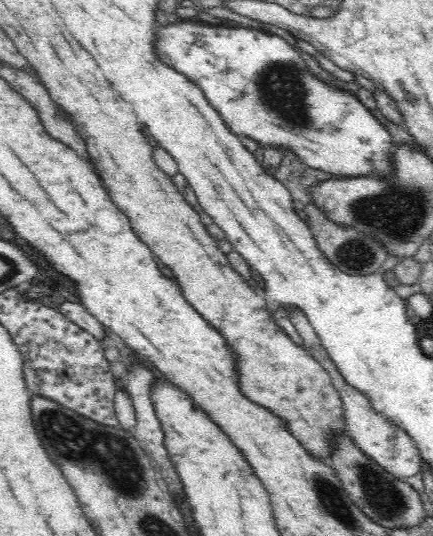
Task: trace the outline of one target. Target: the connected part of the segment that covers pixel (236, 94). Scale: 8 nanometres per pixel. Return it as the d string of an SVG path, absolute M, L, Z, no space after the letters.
M185 20L179 23L164 24L160 23L158 26L158 33L156 36L159 39L158 54L163 60L175 70L182 71L184 75L187 75L190 79L199 84L201 90L206 95L206 99L219 112L221 118L227 123L232 131L239 138L247 136L252 138L260 145L269 145L269 147L275 147L275 149L283 149L286 151L293 151L299 159L303 160L307 166L311 168L317 168L319 170L325 170L325 172L331 172L335 176L347 176L347 177L379 177L379 178L391 178L393 176L394 162L391 161L393 154L391 149L395 146L392 141L391 135L384 129L384 125L377 120L375 111L365 106L358 98L351 92L340 90L332 84L323 82L320 78L317 78L308 68L306 64L304 54L296 48L292 48L287 42L272 33L264 32L263 30L252 29L249 27L231 27L224 26L222 24L199 24L193 20Z

